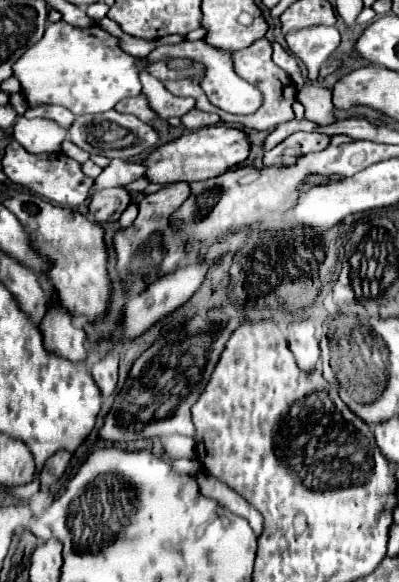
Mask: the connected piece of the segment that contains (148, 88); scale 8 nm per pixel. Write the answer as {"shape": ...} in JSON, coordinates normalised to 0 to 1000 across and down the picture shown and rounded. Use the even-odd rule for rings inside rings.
{"shape":[[[356,127],[356,162],[366,165],[376,186],[396,203],[421,206],[431,199],[461,199],[486,186],[486,168],[446,168],[426,162],[406,141],[376,134],[376,127]]]}

